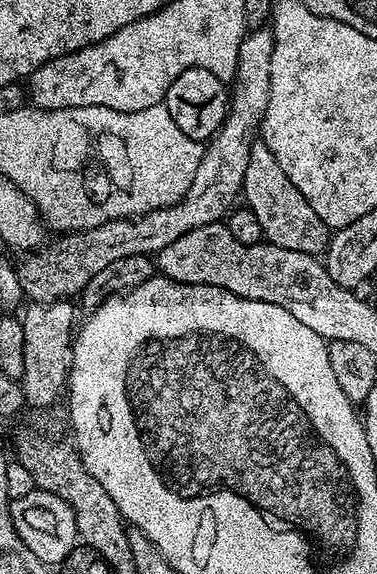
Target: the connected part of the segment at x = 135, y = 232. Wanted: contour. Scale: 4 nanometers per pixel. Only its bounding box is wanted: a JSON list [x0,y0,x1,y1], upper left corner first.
[18,26,274,304]

